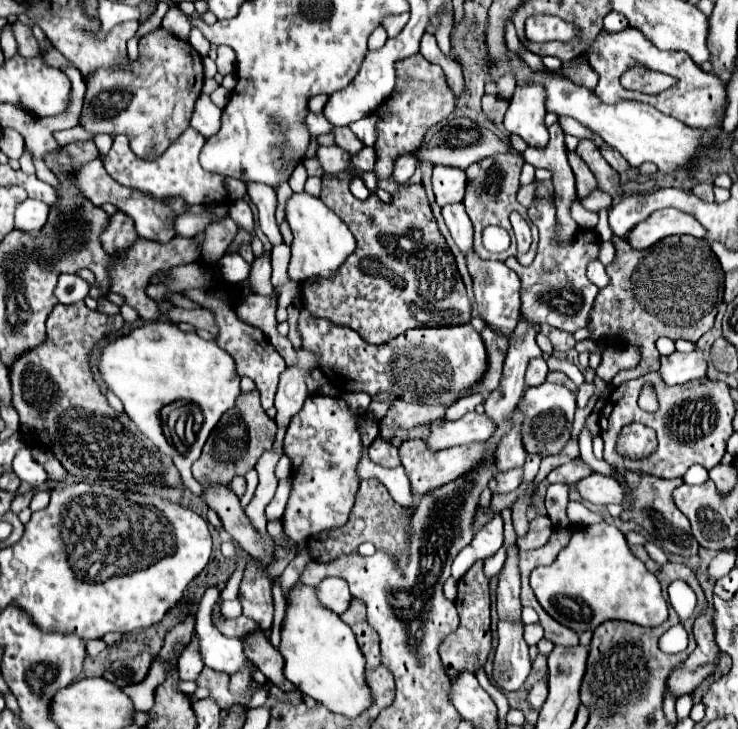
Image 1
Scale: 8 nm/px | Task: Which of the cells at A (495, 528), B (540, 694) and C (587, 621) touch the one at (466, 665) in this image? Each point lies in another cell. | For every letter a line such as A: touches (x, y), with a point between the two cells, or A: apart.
A: touches (469, 569)
B: apart
C: apart

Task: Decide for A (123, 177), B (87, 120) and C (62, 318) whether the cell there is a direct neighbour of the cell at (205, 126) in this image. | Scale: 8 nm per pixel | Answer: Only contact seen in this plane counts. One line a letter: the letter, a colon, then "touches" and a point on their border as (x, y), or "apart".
A: touches (198, 131)
B: touches (193, 110)
C: apart

